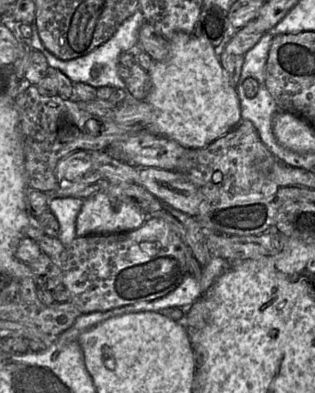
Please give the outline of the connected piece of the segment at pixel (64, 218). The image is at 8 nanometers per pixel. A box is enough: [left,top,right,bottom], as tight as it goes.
[48,197,86,247]

